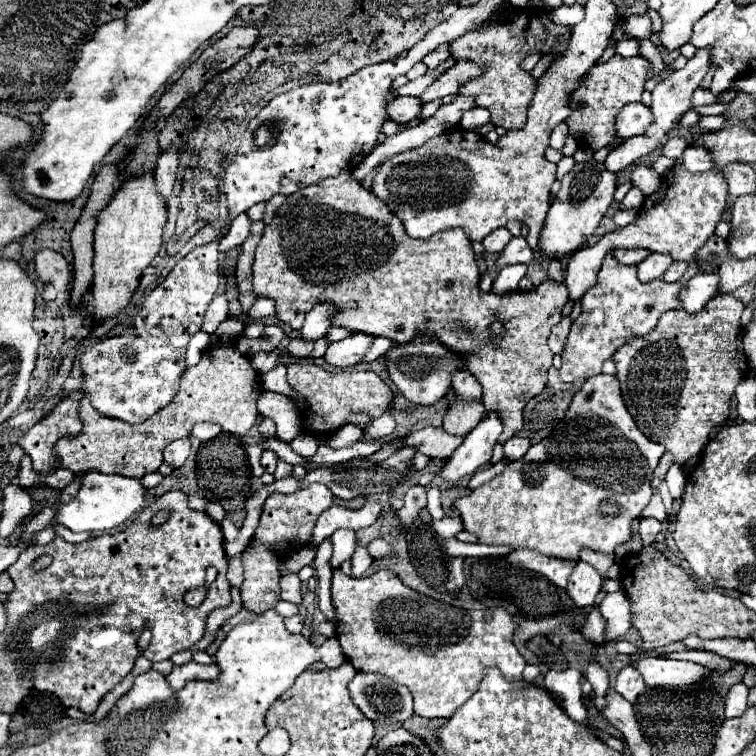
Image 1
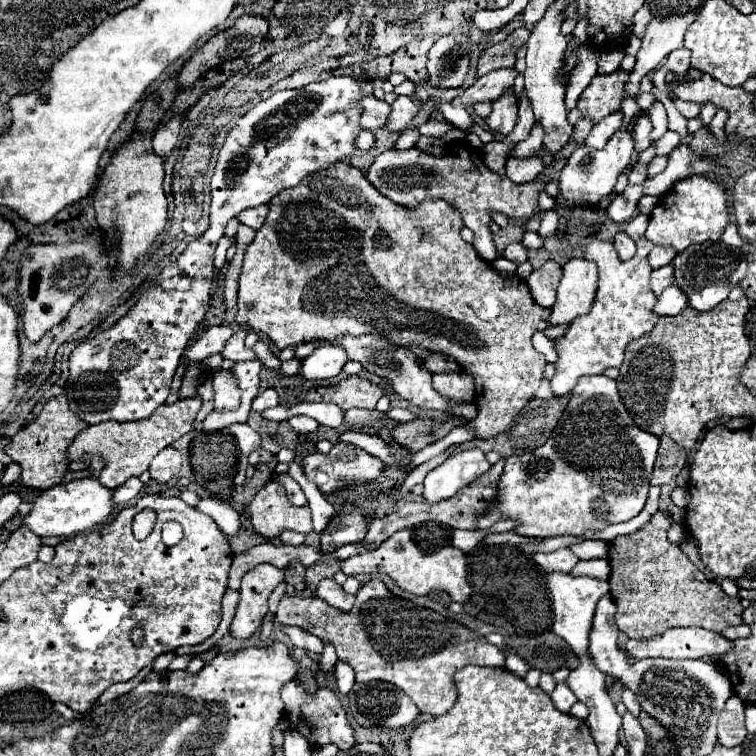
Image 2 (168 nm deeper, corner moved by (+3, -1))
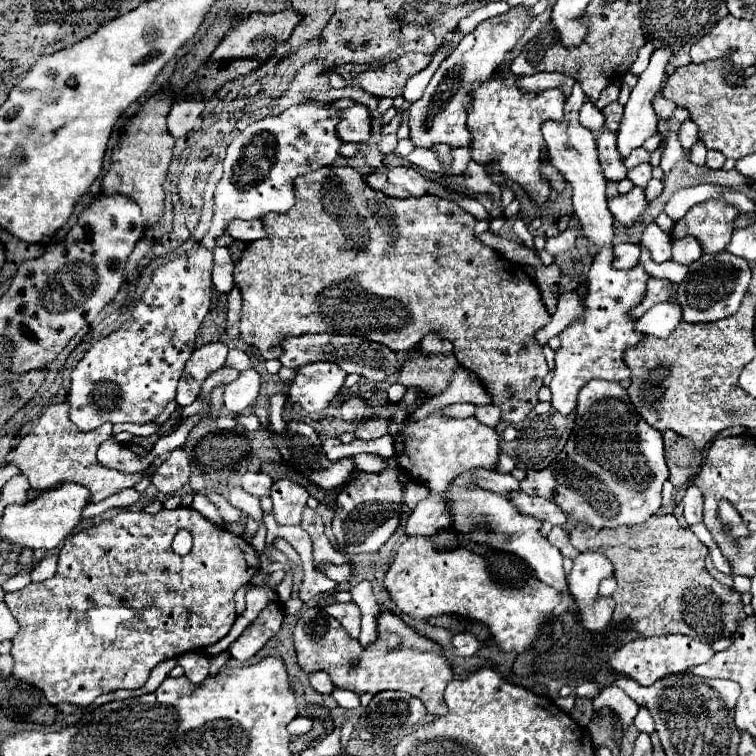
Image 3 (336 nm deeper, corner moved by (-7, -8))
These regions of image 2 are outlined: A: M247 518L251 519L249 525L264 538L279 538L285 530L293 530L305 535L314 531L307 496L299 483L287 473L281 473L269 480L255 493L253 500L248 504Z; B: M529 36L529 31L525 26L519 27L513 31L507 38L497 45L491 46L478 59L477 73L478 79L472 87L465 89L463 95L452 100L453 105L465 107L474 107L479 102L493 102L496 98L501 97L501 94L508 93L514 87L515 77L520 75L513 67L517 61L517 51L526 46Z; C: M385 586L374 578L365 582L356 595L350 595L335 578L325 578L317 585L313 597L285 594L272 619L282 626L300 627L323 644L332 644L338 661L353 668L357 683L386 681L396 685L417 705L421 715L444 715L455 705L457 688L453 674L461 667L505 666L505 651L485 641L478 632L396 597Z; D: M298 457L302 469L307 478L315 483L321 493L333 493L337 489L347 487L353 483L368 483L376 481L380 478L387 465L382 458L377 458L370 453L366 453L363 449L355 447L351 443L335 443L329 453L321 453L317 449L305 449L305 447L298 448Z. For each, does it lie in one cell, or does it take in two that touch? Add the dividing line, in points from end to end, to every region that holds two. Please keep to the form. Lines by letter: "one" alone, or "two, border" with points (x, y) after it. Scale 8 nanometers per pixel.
A: two, border (276, 477), (282, 484), (287, 499), (292, 504), (307, 506)
B: two, border (512, 68), (501, 67), (493, 69), (478, 77)
C: two, border (356, 595), (352, 607), (347, 612), (315, 596)
D: one

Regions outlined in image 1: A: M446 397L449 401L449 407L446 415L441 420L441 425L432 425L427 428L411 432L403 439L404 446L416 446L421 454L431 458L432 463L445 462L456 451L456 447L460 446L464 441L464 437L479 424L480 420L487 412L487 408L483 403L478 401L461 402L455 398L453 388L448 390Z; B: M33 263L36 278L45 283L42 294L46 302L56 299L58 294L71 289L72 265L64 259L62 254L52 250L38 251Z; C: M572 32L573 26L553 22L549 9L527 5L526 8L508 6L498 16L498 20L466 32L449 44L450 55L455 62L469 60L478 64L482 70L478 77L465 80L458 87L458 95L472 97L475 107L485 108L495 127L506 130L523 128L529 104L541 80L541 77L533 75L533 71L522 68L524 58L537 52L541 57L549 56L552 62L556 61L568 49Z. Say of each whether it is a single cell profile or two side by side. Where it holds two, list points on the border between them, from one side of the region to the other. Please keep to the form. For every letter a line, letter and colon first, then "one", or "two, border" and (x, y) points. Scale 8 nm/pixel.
A: two, border (441, 425), (451, 435), (463, 437)
B: one
C: one

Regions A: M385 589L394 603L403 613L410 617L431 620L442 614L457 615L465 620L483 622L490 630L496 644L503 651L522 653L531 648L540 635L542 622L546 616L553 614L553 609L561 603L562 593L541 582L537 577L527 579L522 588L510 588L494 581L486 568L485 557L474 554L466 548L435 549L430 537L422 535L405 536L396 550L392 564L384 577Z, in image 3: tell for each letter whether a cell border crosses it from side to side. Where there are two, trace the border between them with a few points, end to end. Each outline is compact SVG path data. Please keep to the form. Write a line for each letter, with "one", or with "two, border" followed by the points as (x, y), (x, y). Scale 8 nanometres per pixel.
A: one

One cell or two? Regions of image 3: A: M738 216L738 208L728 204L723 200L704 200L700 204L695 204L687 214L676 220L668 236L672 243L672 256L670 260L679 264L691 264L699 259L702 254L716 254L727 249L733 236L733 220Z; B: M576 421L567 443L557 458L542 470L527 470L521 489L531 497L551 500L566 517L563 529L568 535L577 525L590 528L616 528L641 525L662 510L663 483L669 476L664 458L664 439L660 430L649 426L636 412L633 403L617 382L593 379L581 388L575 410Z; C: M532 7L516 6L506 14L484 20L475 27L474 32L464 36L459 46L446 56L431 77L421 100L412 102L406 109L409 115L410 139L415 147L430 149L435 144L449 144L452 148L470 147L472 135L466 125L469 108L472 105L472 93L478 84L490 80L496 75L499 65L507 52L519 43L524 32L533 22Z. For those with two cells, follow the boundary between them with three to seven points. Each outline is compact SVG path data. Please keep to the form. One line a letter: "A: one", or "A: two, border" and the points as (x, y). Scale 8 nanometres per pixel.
A: two, border (672, 243), (677, 239), (693, 238), (698, 241), (703, 253)
B: one
C: one

